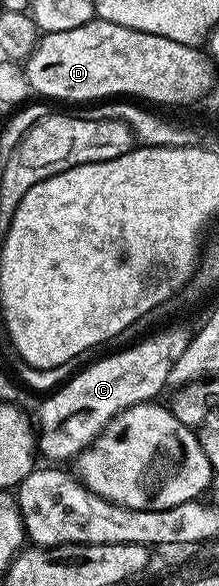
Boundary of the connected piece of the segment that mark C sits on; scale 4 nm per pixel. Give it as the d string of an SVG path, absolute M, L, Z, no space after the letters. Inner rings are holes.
M180 323L161 328L151 335L145 336L137 345L124 349L121 353L112 353L93 365L85 364L83 368L72 374L55 391L49 392L40 405L40 421L38 417L38 449L49 457L52 463L68 463L82 452L92 440L108 426L126 407L132 407L143 401L156 401L164 385L169 384L168 376L174 371L174 363L182 359L182 351L186 351L190 340L189 330L184 330Z

